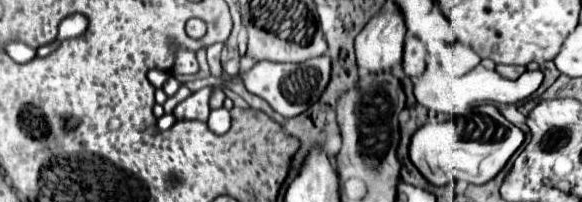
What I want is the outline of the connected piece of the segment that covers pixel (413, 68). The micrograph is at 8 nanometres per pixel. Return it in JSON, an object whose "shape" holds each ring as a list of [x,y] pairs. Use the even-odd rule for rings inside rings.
{"shape":[[[410,36],[404,44],[404,72],[416,80],[426,70],[426,46],[420,38]]]}

